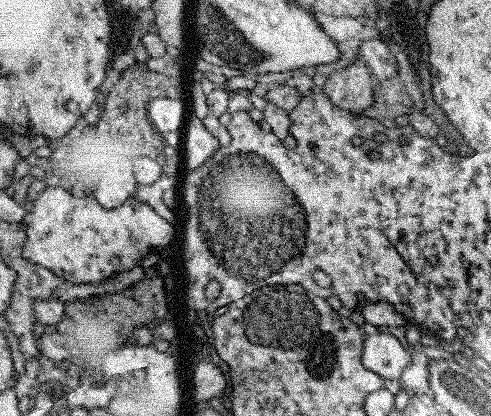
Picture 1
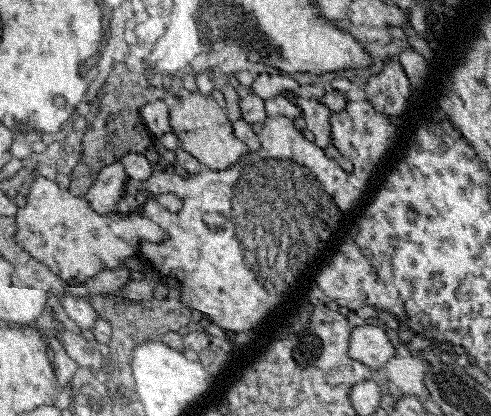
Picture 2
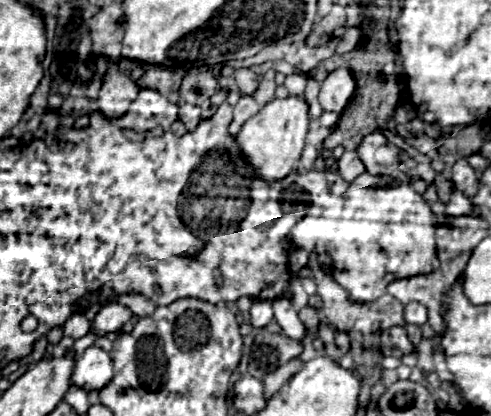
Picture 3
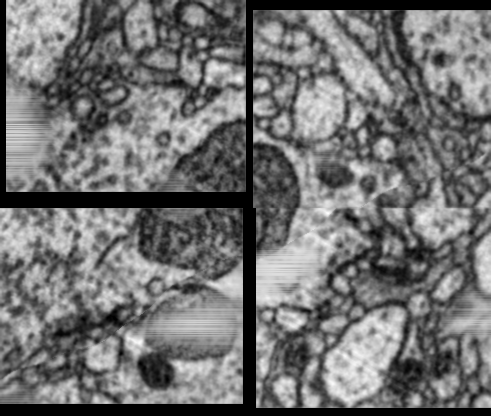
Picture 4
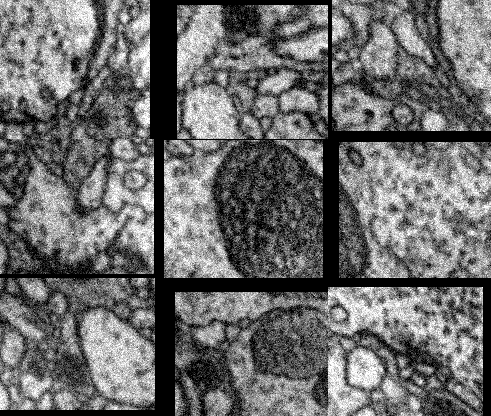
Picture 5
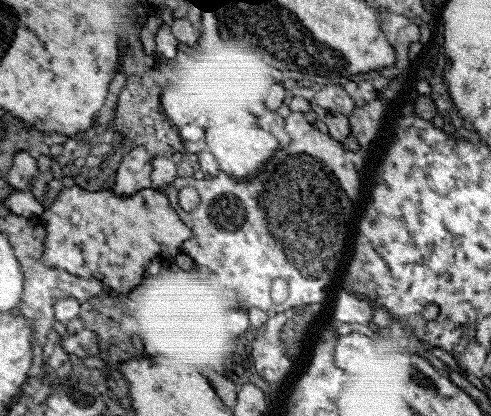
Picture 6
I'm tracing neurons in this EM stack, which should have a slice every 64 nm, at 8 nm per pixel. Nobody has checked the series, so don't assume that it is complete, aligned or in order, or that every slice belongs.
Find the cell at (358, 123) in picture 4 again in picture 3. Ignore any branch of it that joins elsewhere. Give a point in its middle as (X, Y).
(335, 92)

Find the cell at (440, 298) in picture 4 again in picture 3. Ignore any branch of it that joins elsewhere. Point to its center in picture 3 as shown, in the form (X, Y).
(415, 313)

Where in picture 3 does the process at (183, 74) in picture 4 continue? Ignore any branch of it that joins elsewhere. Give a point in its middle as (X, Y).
(189, 113)

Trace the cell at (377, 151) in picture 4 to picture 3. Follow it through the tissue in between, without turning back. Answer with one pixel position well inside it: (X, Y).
(349, 166)

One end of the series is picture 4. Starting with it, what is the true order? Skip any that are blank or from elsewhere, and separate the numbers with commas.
4, 5, 2, 1, 6, 3

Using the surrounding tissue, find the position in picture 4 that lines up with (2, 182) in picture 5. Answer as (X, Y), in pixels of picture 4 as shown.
(470, 202)

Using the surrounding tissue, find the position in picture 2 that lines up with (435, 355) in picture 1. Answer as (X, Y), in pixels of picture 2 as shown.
(425, 352)

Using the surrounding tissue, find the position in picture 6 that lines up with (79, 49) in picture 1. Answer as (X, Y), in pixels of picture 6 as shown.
(87, 43)

